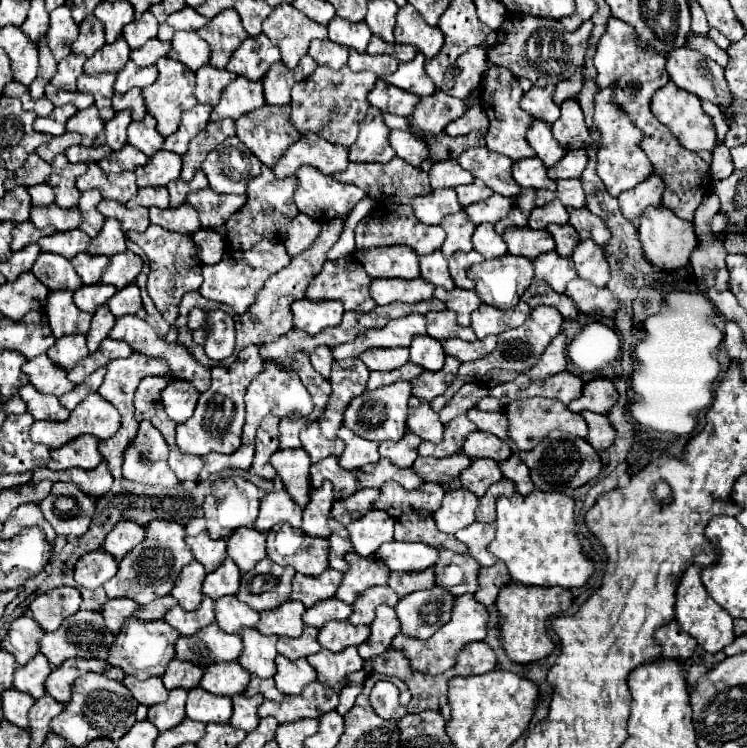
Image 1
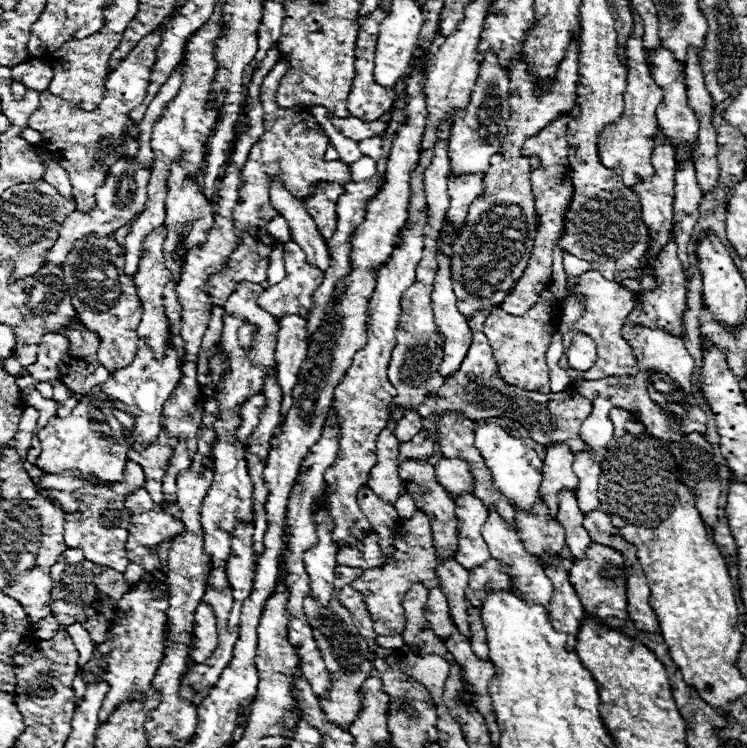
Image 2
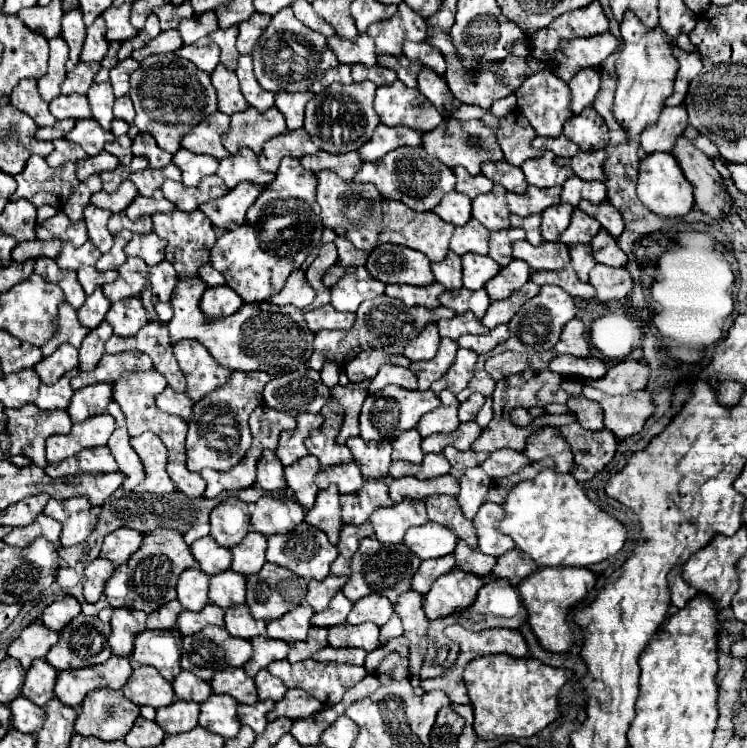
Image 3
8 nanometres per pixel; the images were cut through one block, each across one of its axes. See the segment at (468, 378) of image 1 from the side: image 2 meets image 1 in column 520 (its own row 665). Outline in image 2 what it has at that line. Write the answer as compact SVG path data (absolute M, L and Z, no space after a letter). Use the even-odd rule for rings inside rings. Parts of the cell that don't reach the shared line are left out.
M306 596L304 598L304 614L308 618L308 624L312 626L312 636L316 638L318 650L324 658L324 664L328 668L332 690L328 690L324 696L320 696L320 708L332 720L334 724L340 724L344 730L356 720L356 712L360 710L360 696L356 694L360 684L370 676L372 662L368 660L370 646L366 638L358 632L358 628L352 624L350 612L336 600L336 596L330 598L328 606L322 606L316 598Z

